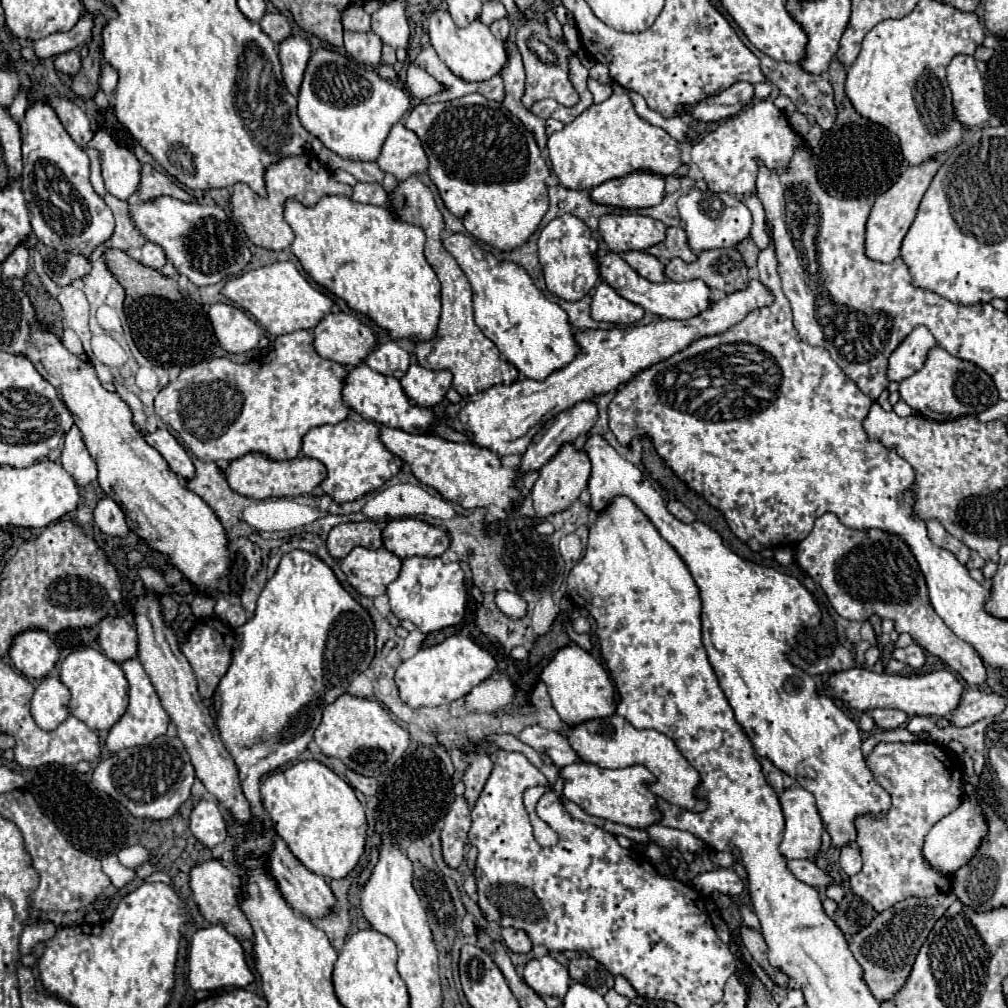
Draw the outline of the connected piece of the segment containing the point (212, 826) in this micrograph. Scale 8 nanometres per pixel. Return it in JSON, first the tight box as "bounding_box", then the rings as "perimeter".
{"bounding_box":[189,801,227,849],"perimeter":[[[199,801],[189,817],[189,829],[199,843],[213,849],[227,839],[227,821],[217,801]]]}

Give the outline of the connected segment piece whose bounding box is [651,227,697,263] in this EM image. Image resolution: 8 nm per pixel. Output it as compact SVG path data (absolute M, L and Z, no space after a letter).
M669 227L667 229L667 239L651 248L654 249L654 247L656 254L651 255L664 263L676 257L687 261L687 263L697 259L697 255L691 251L691 247L687 247L687 235L685 235L683 227Z

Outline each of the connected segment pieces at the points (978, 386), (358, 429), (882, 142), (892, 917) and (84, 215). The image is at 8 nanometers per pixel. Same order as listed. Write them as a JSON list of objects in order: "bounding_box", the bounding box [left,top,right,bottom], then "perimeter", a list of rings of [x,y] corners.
[{"bounding_box":[899,347,999,421],"perimeter":[[[933,347],[921,371],[899,383],[901,399],[933,421],[955,421],[963,415],[979,415],[999,401],[993,379],[977,365],[957,359],[943,347]]]},{"bounding_box":[301,419,403,505],"perimeter":[[[345,419],[335,425],[313,427],[303,435],[301,443],[303,455],[321,461],[327,467],[327,477],[321,481],[319,487],[339,505],[377,491],[385,481],[395,477],[403,465],[403,461],[389,453],[379,441],[379,425],[369,421],[357,423]]]},{"bounding_box":[811,59,903,201],"perimeter":[[[837,59],[831,61],[829,75],[835,91],[837,119],[829,131],[823,131],[819,145],[811,151],[819,185],[833,197],[859,197],[873,201],[877,195],[887,191],[891,183],[895,183],[895,179],[899,179],[901,175],[903,153],[899,147],[899,139],[889,129],[871,123],[853,109],[843,91],[845,67]]]},{"bounding_box":[849,893,955,1001],"perimeter":[[[937,893],[933,897],[911,897],[905,899],[891,909],[875,915],[869,927],[859,931],[851,941],[849,949],[853,951],[859,965],[865,969],[865,981],[877,1001],[889,1001],[895,997],[899,987],[907,981],[915,957],[925,943],[929,931],[937,923],[937,919],[947,911],[947,907],[955,901],[955,893]]]},{"bounding_box":[19,99,115,257],"perimeter":[[[39,99],[27,107],[25,117],[19,123],[19,129],[21,129],[21,145],[23,145],[21,147],[21,153],[23,153],[21,191],[27,201],[35,237],[57,251],[73,251],[73,253],[81,253],[89,257],[97,245],[101,245],[113,235],[115,221],[105,201],[91,187],[87,153],[67,135],[65,127],[59,123],[59,117],[55,115],[55,109],[45,99]]]}]

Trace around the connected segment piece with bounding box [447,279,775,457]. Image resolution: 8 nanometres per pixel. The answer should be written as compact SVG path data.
M749 279L745 289L725 295L721 301L713 301L711 307L703 311L703 315L695 315L685 321L661 319L649 325L575 331L575 341L581 345L581 351L567 367L551 373L541 383L533 379L521 379L521 383L515 381L511 385L495 385L485 389L469 399L469 403L459 411L457 419L453 419L453 415L447 417L447 423L455 431L469 431L475 445L485 447L499 457L509 453L523 455L535 433L557 413L573 407L579 401L599 397L625 385L639 371L669 359L671 355L689 347L695 339L721 335L745 319L753 309L769 307L773 301L775 297L759 279Z

